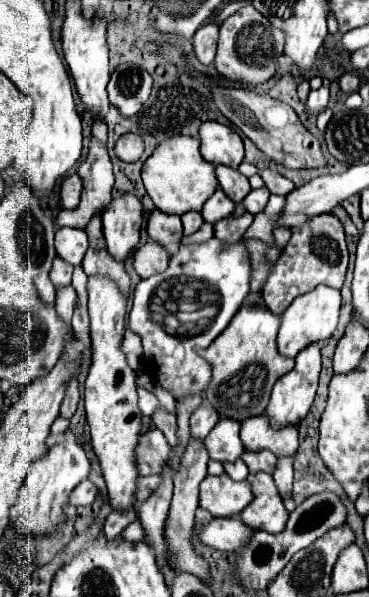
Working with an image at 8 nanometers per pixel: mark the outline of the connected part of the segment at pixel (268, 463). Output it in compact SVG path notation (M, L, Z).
M260 450L260 452L244 452L242 454L242 460L248 464L250 472L256 474L256 472L268 472L272 474L274 468L276 468L276 456L268 450Z

